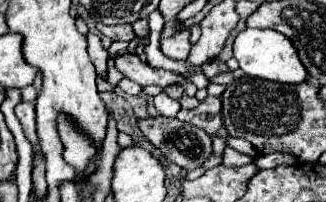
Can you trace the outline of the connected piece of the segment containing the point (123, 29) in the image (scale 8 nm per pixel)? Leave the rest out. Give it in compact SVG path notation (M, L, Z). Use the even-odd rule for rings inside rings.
M96 24L98 32L108 36L110 40L126 40L130 42L134 38L134 32L132 32L132 26L130 24L118 24L118 26L106 26L106 24Z

